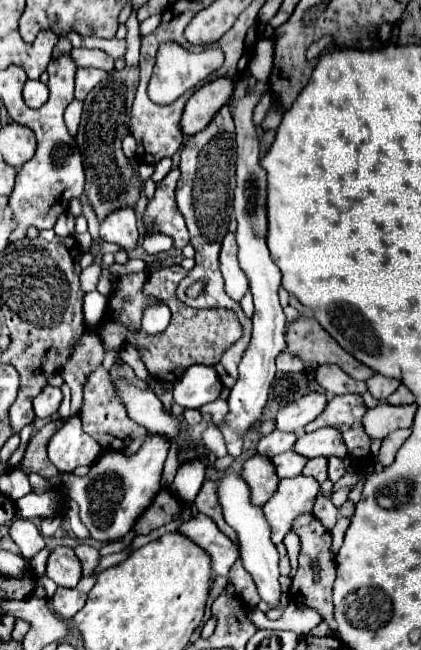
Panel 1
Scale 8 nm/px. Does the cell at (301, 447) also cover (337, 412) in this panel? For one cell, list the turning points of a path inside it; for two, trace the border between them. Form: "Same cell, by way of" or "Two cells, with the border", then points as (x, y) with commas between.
Two cells, with the border (305, 432), (317, 431), (321, 426), (334, 426), (338, 428), (345, 439), (348, 454)

